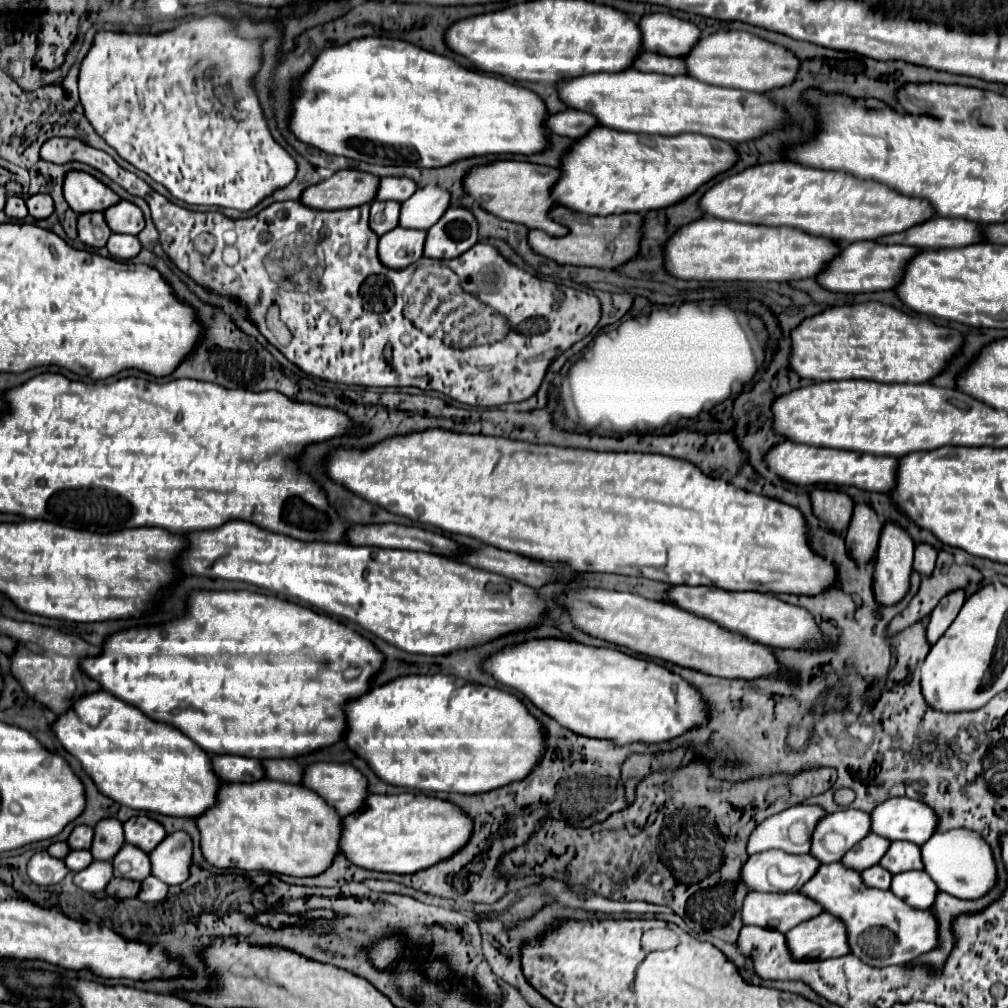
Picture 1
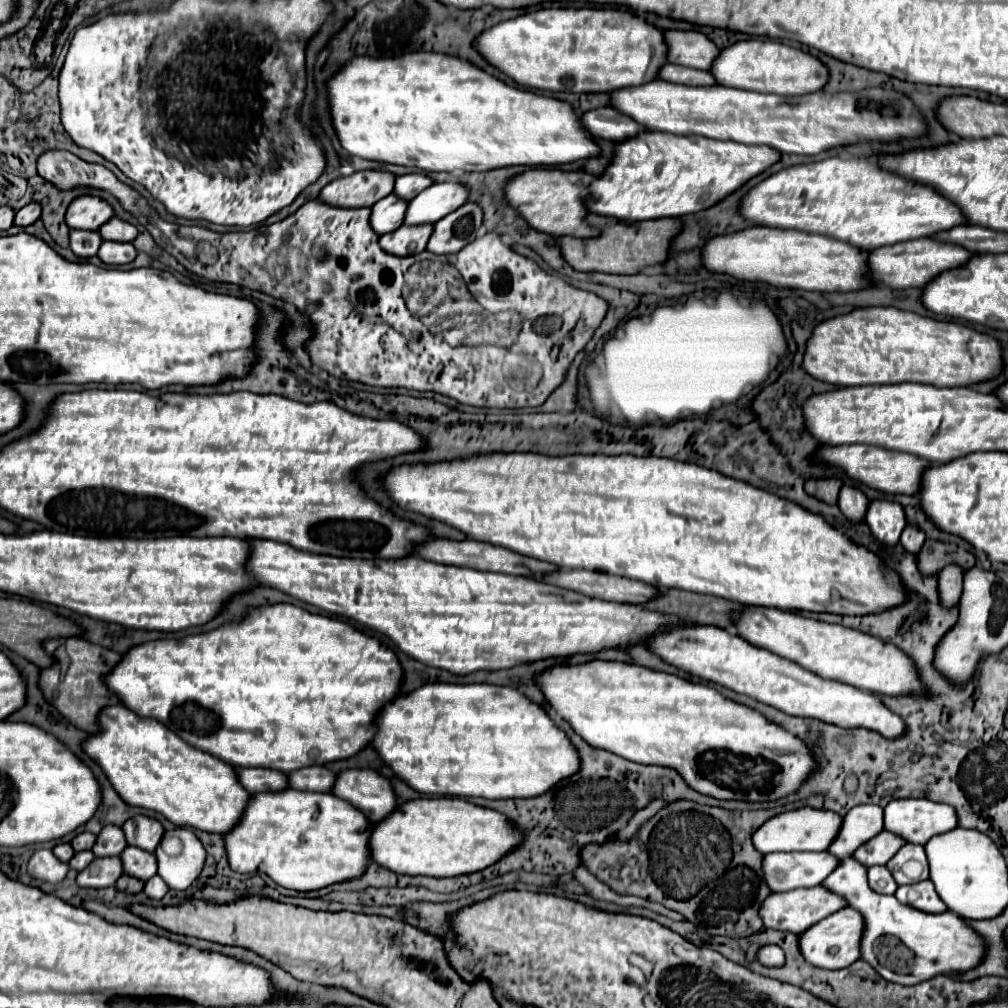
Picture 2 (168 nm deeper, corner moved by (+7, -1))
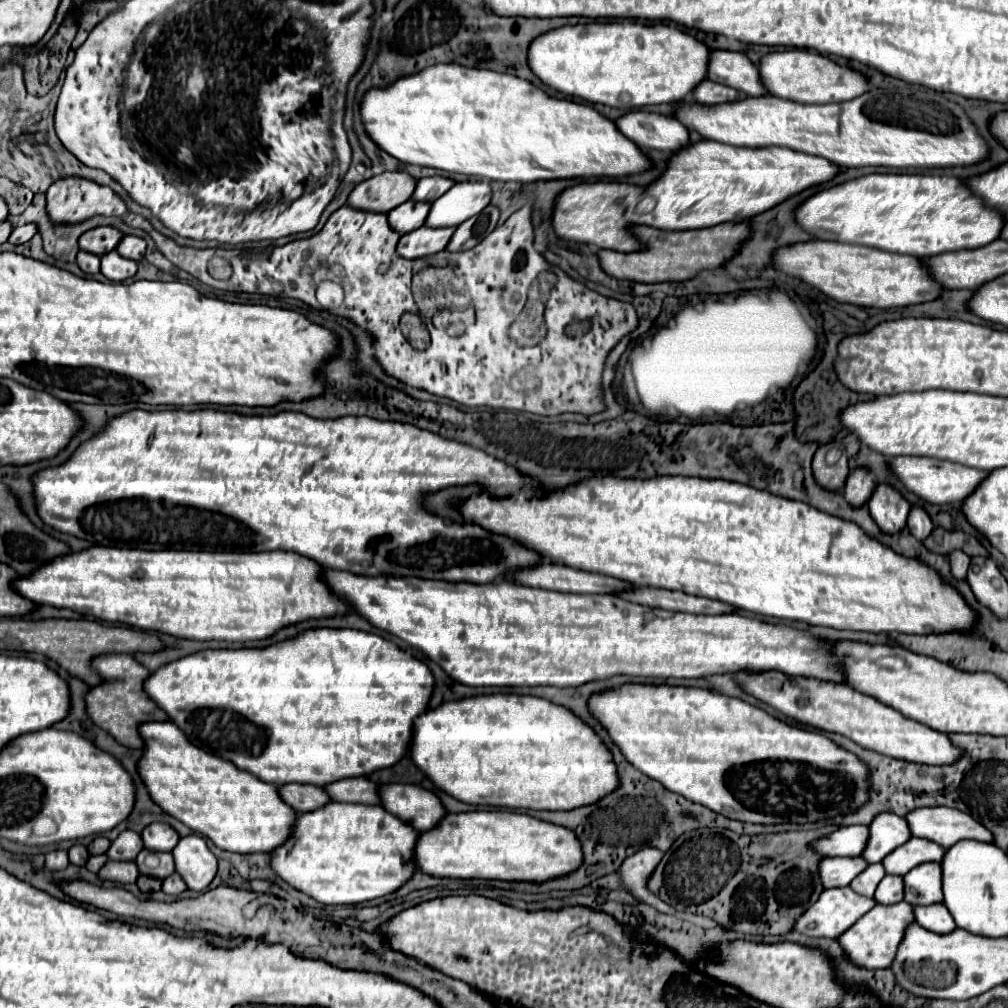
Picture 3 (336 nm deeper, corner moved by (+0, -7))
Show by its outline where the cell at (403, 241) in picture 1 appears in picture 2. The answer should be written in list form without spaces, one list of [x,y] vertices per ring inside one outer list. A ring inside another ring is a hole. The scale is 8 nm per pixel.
[[[403,225],[393,233],[381,235],[379,245],[381,249],[385,249],[391,255],[399,255],[399,257],[407,257],[407,255],[415,255],[425,251],[425,245],[429,241],[433,233],[433,225]]]

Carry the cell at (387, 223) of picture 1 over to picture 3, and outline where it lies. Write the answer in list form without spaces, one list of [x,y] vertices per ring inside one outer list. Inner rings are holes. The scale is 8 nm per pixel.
[[[406,201],[406,203],[398,205],[396,209],[388,211],[388,223],[400,235],[410,233],[410,231],[414,231],[414,229],[418,229],[418,227],[424,225],[428,209],[430,209],[428,203]]]

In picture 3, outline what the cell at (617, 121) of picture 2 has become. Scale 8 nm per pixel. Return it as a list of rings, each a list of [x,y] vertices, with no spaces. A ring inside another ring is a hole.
[[[630,111],[618,117],[614,123],[618,131],[640,149],[672,153],[688,143],[688,129],[674,117],[648,111]]]

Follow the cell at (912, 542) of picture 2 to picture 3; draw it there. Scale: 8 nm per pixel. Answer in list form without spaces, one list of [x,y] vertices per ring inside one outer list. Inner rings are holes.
[[[914,507],[914,509],[910,511],[910,515],[908,515],[908,529],[910,529],[910,533],[912,533],[916,539],[924,541],[924,539],[932,533],[934,525],[932,525],[932,521],[930,521],[930,517],[926,515],[924,509]]]

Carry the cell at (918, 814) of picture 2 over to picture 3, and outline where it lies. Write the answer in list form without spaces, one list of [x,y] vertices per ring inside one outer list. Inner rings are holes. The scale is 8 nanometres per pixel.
[[[952,807],[914,809],[906,815],[906,821],[912,837],[940,843],[944,849],[952,847],[960,839],[992,841],[992,833],[982,823]]]

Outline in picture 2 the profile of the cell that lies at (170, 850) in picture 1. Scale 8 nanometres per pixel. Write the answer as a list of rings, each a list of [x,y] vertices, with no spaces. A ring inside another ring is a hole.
[[[181,829],[181,843],[183,851],[181,855],[165,855],[161,847],[157,847],[155,855],[159,861],[159,875],[171,889],[187,889],[201,873],[205,865],[205,849],[201,841],[195,837],[191,829]]]

